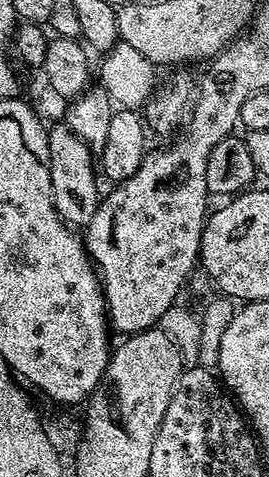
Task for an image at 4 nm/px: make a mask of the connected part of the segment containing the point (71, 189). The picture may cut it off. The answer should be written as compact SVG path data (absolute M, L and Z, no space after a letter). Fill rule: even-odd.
M66 124L50 127L47 130L47 143L49 144L47 167L51 177L51 195L57 212L68 226L86 228L89 220L93 220L101 201L96 159L93 157L91 149L85 144L85 140L81 140L81 136L73 133Z

